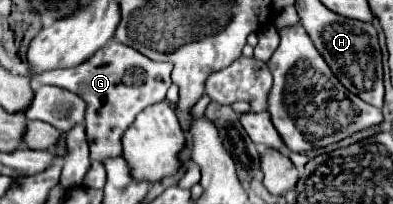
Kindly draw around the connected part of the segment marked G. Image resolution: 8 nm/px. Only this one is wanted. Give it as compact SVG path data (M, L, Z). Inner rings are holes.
M109 42L87 62L65 68L65 70L49 70L35 76L41 84L53 84L65 90L79 94L87 102L85 130L89 140L91 158L103 162L105 158L121 154L121 136L131 126L133 118L151 104L165 100L165 94L171 86L171 62L153 62L139 54L137 50L123 46L119 42ZM133 72L133 84L123 84L123 78Z

